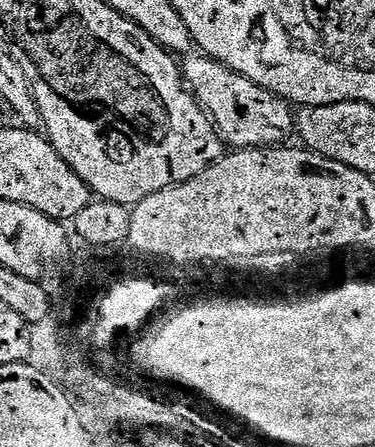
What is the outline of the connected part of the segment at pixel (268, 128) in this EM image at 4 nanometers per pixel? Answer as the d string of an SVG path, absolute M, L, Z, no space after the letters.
M189 55L183 61L183 80L201 108L209 114L221 140L234 150L281 147L295 133L295 113L290 102L259 87L241 73L206 55Z

